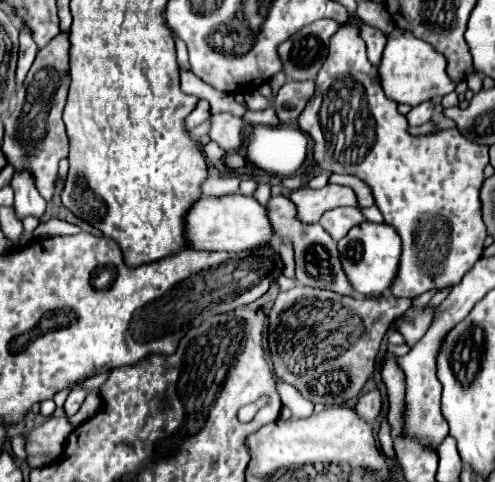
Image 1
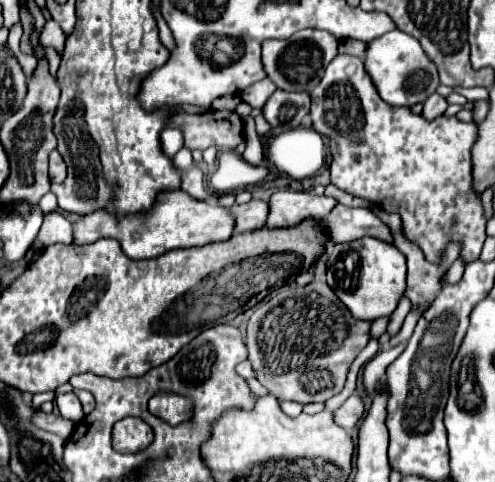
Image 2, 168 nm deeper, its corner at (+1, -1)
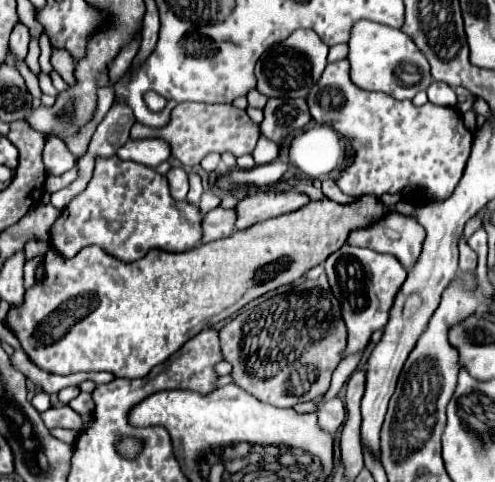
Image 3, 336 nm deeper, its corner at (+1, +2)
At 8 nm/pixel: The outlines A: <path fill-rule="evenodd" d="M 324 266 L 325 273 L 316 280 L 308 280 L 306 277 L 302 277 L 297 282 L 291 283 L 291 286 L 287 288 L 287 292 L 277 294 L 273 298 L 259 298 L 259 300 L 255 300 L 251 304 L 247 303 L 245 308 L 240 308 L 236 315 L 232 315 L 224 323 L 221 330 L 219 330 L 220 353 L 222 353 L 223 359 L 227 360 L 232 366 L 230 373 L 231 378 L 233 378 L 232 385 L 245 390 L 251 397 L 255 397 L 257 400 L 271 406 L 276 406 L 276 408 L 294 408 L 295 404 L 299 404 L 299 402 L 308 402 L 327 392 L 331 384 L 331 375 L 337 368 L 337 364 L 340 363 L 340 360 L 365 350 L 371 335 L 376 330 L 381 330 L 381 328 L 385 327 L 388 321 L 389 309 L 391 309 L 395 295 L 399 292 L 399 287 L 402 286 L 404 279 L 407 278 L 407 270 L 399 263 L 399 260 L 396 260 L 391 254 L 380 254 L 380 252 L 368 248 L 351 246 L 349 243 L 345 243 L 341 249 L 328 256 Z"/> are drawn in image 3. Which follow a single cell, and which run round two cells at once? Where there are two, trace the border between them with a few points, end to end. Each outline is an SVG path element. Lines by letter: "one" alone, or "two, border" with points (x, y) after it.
A: two, border (325, 272), (328, 286), (339, 302), (340, 316), (346, 328), (346, 345), (340, 359)

